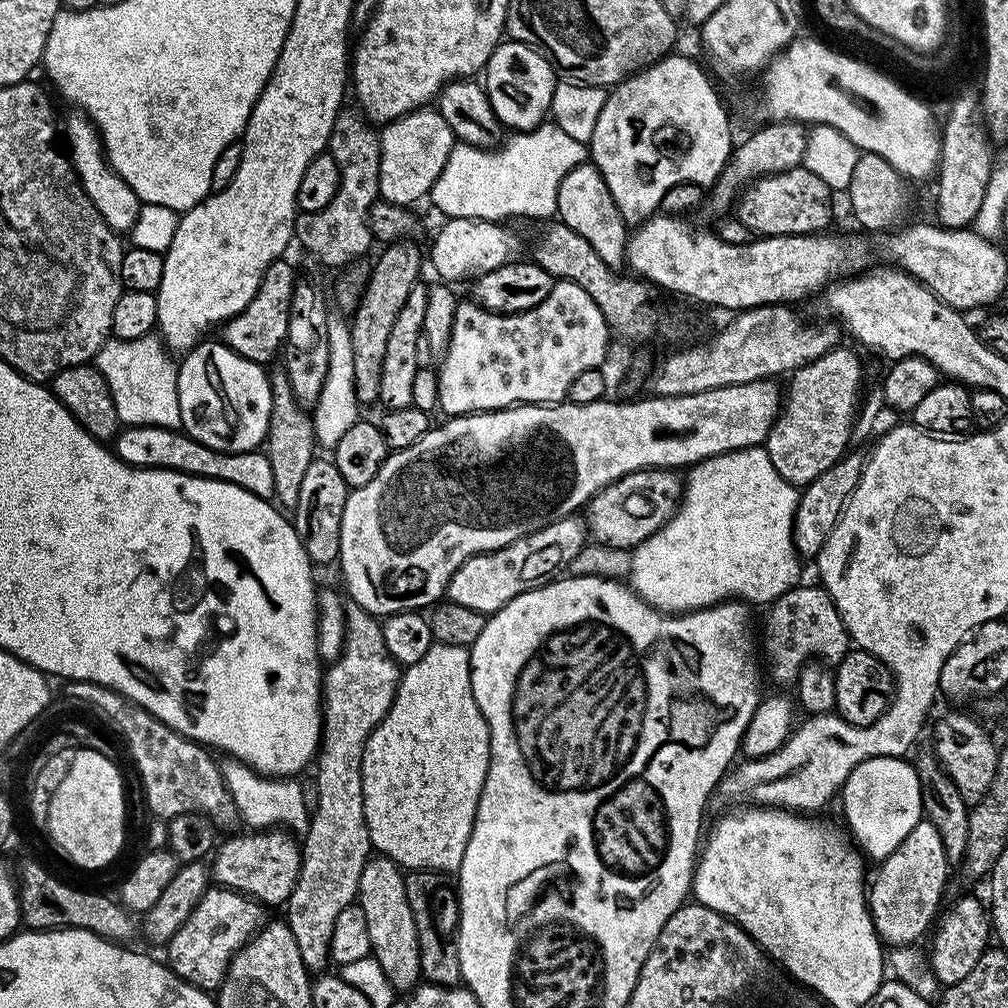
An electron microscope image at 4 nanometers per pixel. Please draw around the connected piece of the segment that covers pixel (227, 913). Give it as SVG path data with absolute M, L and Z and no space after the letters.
M209 886L190 910L190 918L173 934L166 945L166 963L188 984L205 990L219 989L228 973L228 963L260 931L265 923L265 909L251 896L229 888Z

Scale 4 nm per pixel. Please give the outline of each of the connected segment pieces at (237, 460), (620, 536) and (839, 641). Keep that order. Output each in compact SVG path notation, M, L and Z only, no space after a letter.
M129 425L121 429L114 440L114 451L121 461L132 467L168 468L194 476L210 477L242 486L252 494L264 499L275 495L274 474L269 458L258 450L251 452L216 452L177 429Z
M646 468L618 478L586 505L586 532L595 543L618 546L629 550L637 548L676 513L682 500L682 480L667 468Z
M806 584L791 588L773 600L767 609L768 617L764 620L762 652L768 655L768 668L780 684L791 685L804 665L813 658L825 665L835 666L850 650L850 637L836 603L822 586Z

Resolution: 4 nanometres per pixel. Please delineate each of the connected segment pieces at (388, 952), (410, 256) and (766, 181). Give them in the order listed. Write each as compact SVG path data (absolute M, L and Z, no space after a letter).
M379 854L373 855L358 878L355 903L366 914L366 934L370 934L371 955L382 966L386 978L393 989L400 994L408 994L421 983L420 947L418 930L414 926L414 914L404 890L405 873L400 865Z
M416 242L389 243L383 250L385 252L377 258L372 273L366 276L362 295L350 316L356 397L364 406L372 403L375 405L379 401L382 358L386 358L390 329L394 327L402 306L406 306L406 298L410 298L410 290L414 290L414 286L422 280L420 277L420 248Z
M803 166L785 172L774 172L771 176L761 176L743 189L734 212L757 237L766 236L806 236L825 231L832 208L828 203L834 196L818 174Z

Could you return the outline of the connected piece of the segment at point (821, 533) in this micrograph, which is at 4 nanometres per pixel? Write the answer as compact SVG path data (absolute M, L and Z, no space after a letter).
M855 450L849 451L841 456L838 462L834 462L834 466L830 466L830 470L822 470L822 474L818 474L818 478L814 478L814 482L803 485L792 531L796 551L800 553L801 557L815 558L820 555L822 546L830 538L834 526L844 512L844 506L848 503L849 496L858 486L864 462L863 455L859 456Z

